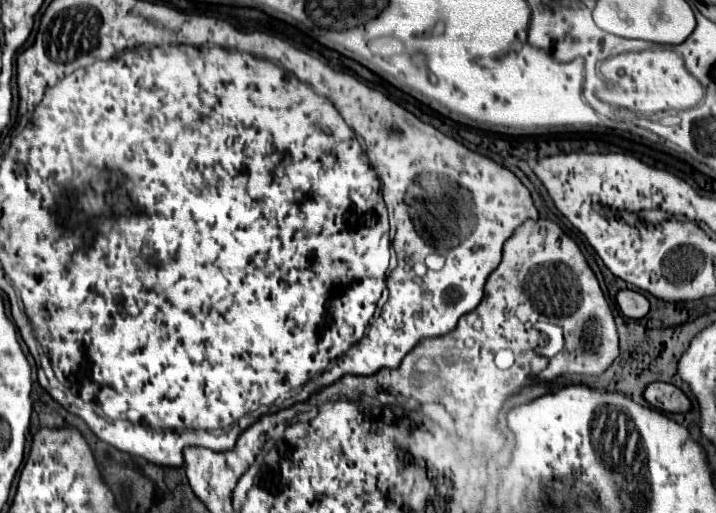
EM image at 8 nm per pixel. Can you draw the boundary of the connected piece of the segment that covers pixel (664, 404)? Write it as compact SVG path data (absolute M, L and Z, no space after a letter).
M651 383L643 395L649 405L665 413L687 413L693 409L691 399L671 383Z

